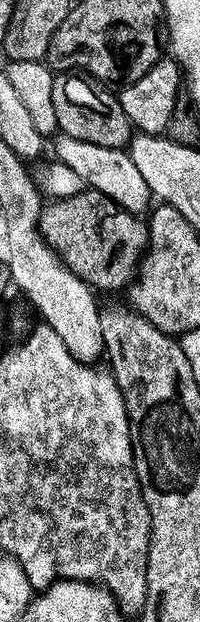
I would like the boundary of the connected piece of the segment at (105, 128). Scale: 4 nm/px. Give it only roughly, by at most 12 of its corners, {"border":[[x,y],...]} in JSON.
{"border":[[76,72],[53,80],[59,133],[127,147],[119,97]]}

